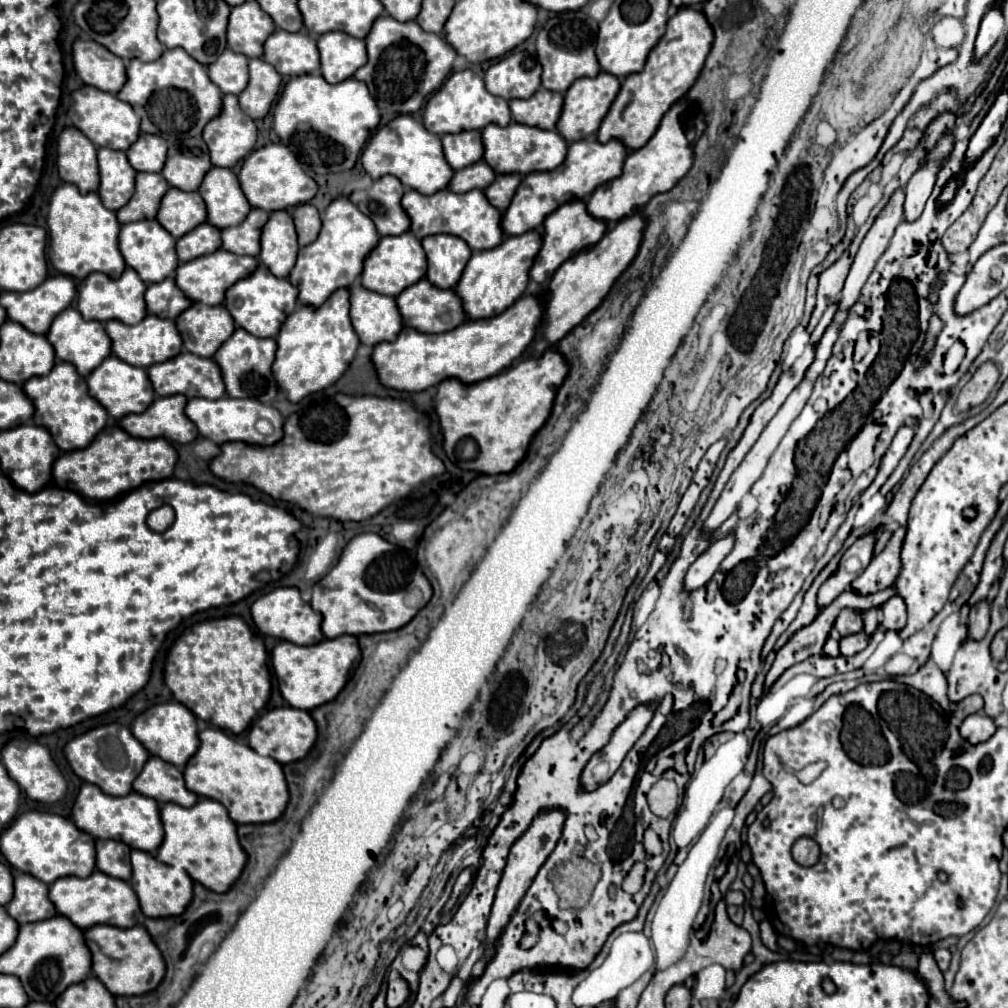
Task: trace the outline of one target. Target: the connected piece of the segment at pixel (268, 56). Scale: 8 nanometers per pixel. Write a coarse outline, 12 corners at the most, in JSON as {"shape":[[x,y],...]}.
{"shape":[[275,30],[263,60],[283,76],[319,70],[315,40]]}

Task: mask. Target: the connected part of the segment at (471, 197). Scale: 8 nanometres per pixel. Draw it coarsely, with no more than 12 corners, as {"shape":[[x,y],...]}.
{"shape":[[481,190],[405,192],[411,234],[499,246],[503,212]]}

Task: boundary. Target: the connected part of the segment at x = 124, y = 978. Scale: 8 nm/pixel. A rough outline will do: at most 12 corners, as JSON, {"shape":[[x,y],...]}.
{"shape":[[141,924],[85,930],[93,974],[115,996],[151,992],[165,960]]}

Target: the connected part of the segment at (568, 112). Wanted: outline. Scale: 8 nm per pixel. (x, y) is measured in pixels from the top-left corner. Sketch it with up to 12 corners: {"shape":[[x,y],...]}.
{"shape":[[577,78],[557,122],[567,142],[595,136],[619,78]]}

